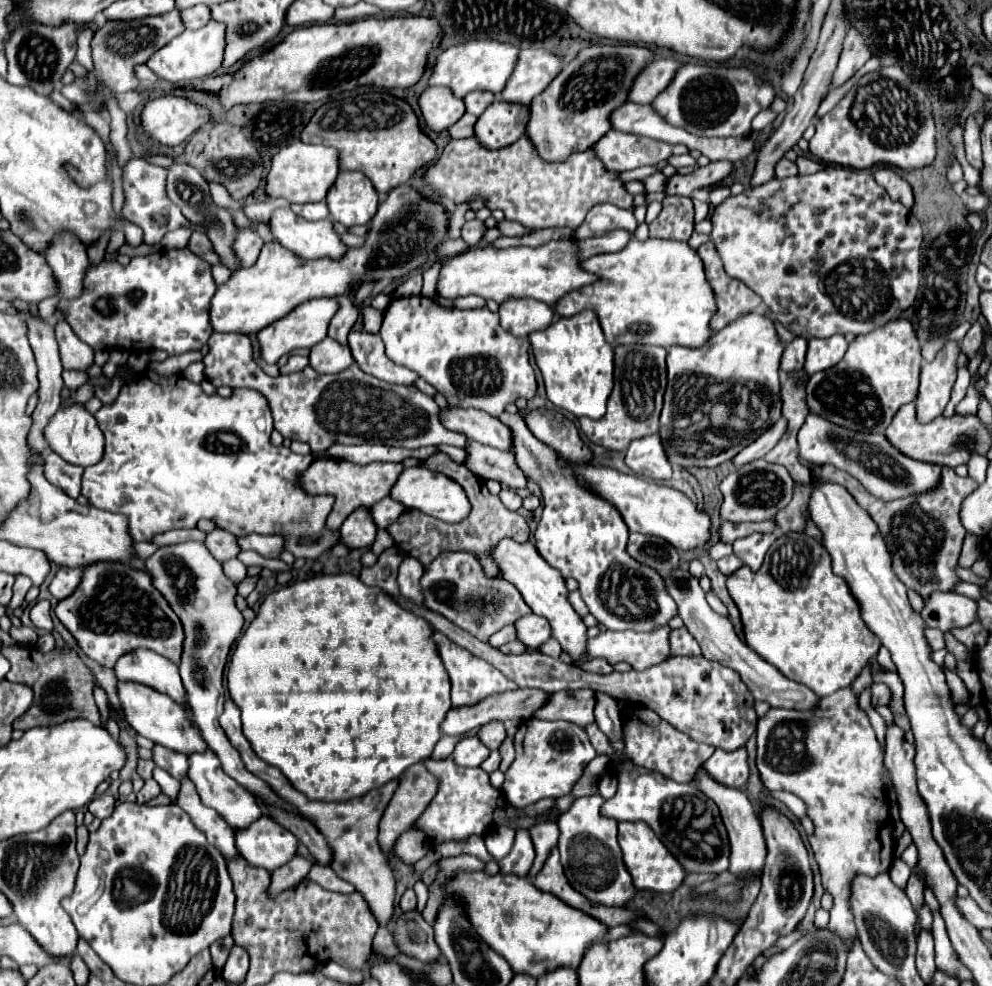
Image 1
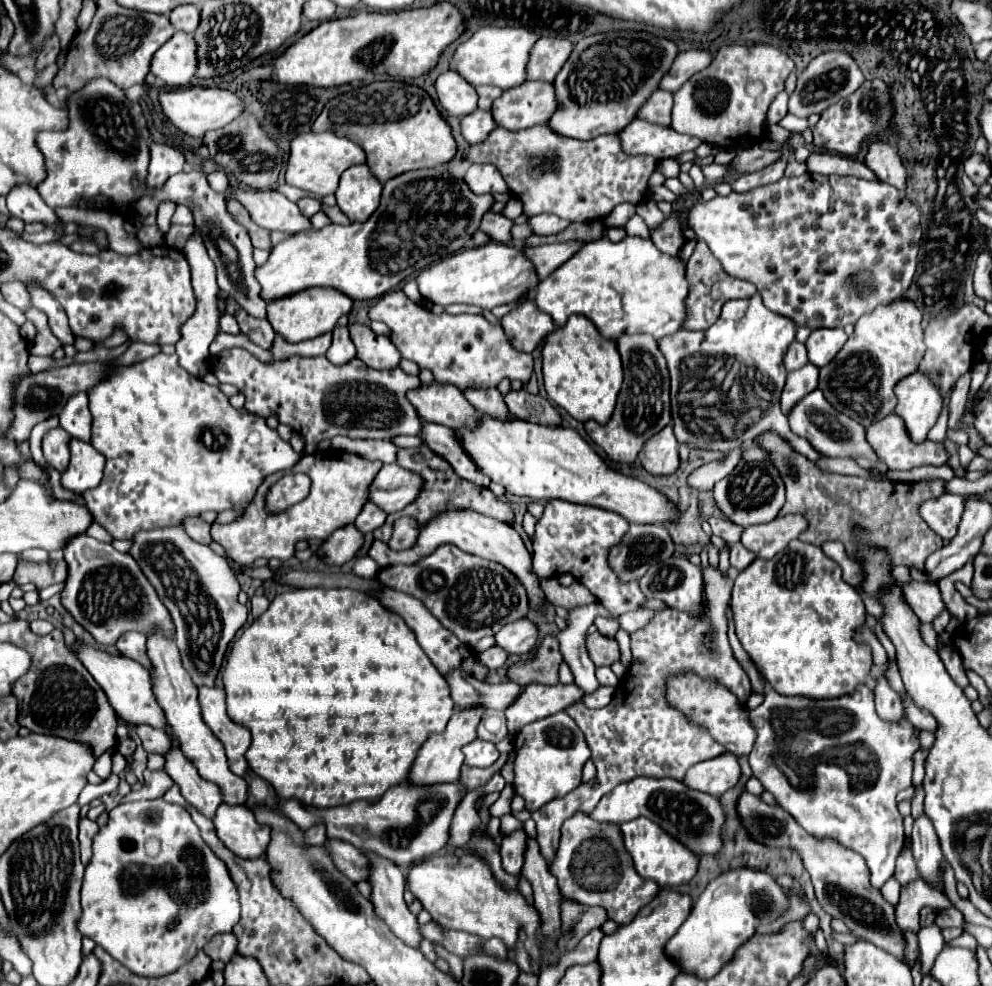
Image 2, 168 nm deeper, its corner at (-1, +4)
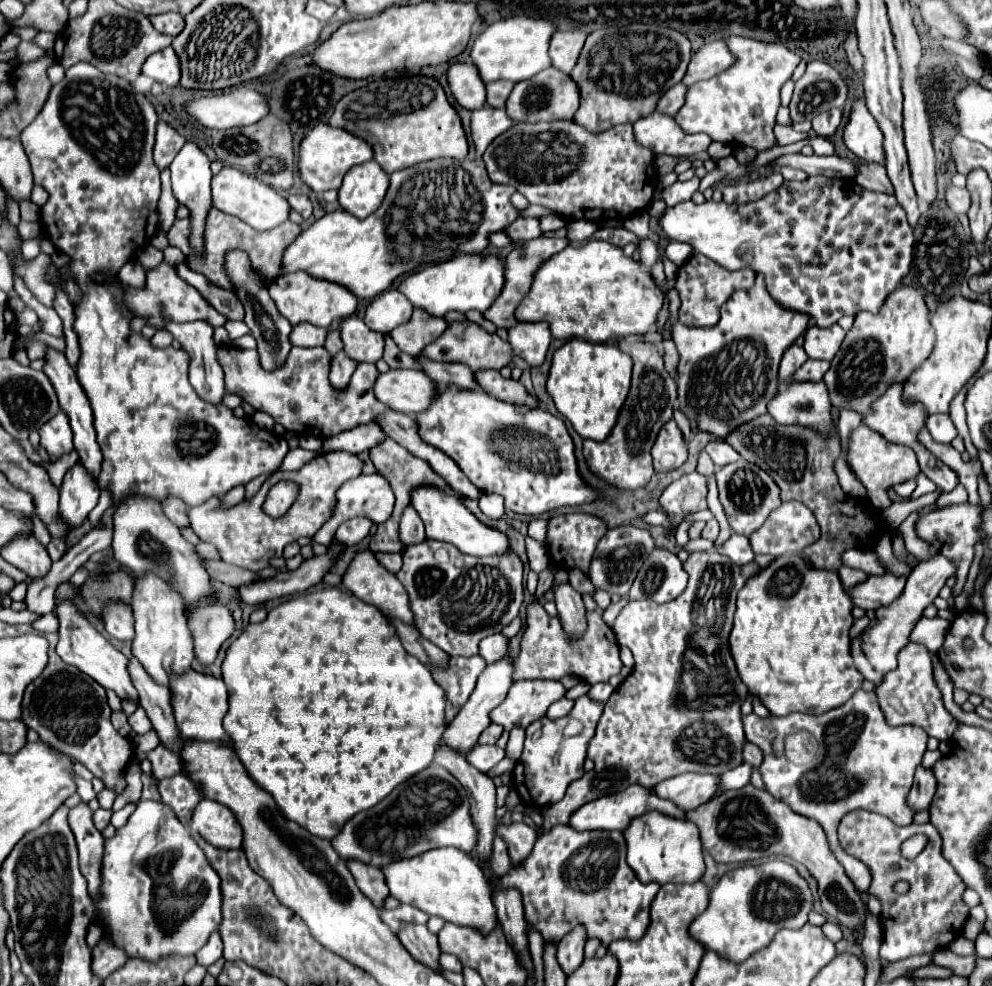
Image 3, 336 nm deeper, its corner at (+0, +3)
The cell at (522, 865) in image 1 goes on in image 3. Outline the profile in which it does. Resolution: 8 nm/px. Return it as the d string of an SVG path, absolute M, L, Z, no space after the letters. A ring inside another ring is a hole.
M497 839L493 841L493 855L491 855L491 871L495 875L507 875L509 869L511 869L511 859L509 859L509 853L507 853L507 847L505 847L505 839Z

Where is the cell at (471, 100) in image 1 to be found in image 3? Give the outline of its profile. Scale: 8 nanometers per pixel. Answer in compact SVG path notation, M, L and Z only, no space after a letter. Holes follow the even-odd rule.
M493 81L493 83L487 83L487 105L495 107L495 109L503 109L505 107L505 101L511 93L515 83L511 81Z

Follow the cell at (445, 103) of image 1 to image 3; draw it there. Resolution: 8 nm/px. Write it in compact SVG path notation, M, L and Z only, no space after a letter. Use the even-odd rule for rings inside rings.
M453 63L447 71L447 81L453 99L461 107L475 111L485 105L485 83L473 63Z

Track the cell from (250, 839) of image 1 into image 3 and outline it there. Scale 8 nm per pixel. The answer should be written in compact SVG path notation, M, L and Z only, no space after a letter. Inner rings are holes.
M201 799L193 813L193 825L201 837L219 849L241 849L243 847L243 829L237 823L229 807Z

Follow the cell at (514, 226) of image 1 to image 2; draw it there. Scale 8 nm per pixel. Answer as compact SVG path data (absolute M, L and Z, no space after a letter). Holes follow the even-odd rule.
M538 214L538 216L530 218L530 226L540 236L558 234L558 232L562 232L562 230L566 230L570 226L570 220L562 220L562 218L552 216L552 214Z

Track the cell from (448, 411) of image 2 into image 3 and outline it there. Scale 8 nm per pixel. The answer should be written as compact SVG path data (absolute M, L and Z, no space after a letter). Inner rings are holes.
M391 369L381 373L375 383L375 395L381 403L393 411L417 415L429 409L429 403L437 397L439 389L423 371Z

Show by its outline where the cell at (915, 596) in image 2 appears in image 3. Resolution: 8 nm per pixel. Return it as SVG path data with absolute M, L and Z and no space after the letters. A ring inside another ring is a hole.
M887 573L881 577L871 575L865 583L859 583L855 589L851 589L849 595L857 607L869 611L893 603L893 599L897 599L897 595L901 595L903 589L905 589L905 579Z

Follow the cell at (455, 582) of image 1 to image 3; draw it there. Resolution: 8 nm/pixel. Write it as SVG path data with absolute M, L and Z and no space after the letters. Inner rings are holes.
M431 539L405 547L403 567L395 573L409 593L417 629L451 657L477 655L481 639L499 633L519 615L525 597L521 575L523 563L513 551L509 555L471 557L451 543Z

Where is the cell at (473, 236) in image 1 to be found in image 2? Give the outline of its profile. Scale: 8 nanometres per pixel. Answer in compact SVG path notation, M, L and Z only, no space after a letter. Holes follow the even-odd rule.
M488 212L486 218L482 218L482 226L480 230L486 232L492 240L498 240L498 242L512 242L512 230L514 226L514 220L506 218L504 214L496 214L496 212Z

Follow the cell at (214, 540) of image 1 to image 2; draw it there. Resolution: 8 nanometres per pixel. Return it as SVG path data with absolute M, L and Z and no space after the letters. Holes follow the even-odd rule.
M188 516L182 520L182 526L186 530L186 534L200 542L200 544L210 544L212 538L210 538L210 524L206 524L200 516Z

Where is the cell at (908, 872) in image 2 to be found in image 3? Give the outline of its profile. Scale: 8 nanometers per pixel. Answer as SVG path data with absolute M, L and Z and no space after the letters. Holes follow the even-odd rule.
M851 811L839 823L839 841L843 849L857 859L861 859L873 875L873 883L869 893L877 895L883 903L881 925L883 925L883 941L881 941L881 959L887 963L901 961L913 955L923 955L941 947L947 947L957 935L961 935L963 925L969 917L969 907L963 903L965 883L955 873L955 869L941 855L941 837L931 823L925 825L907 825L897 827L893 821L883 815L869 811ZM923 833L929 837L929 843L915 859L905 859L901 855L901 843L915 835ZM895 881L909 881L911 887L905 895L893 891Z

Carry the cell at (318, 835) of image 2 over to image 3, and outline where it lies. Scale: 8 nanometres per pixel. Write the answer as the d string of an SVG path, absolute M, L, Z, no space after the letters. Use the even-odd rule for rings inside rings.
M331 587L323 591L315 591L309 595L301 595L295 599L289 599L275 609L269 611L267 619L261 623L251 623L227 649L227 657L221 665L223 669L223 679L229 691L229 711L223 717L223 729L235 743L235 753L245 765L249 777L269 791L273 799L277 801L281 813L305 827L309 833L323 837L323 839L333 839L343 823L357 815L359 811L367 811L373 805L377 805L381 799L385 799L399 783L407 781L409 777L417 775L419 771L427 769L429 763L433 761L437 741L443 735L447 721L445 721L445 691L439 683L435 683L431 671L413 659L403 647L401 639L397 639L397 631L393 631L393 625L389 619L373 605L367 605L359 601L355 595Z

